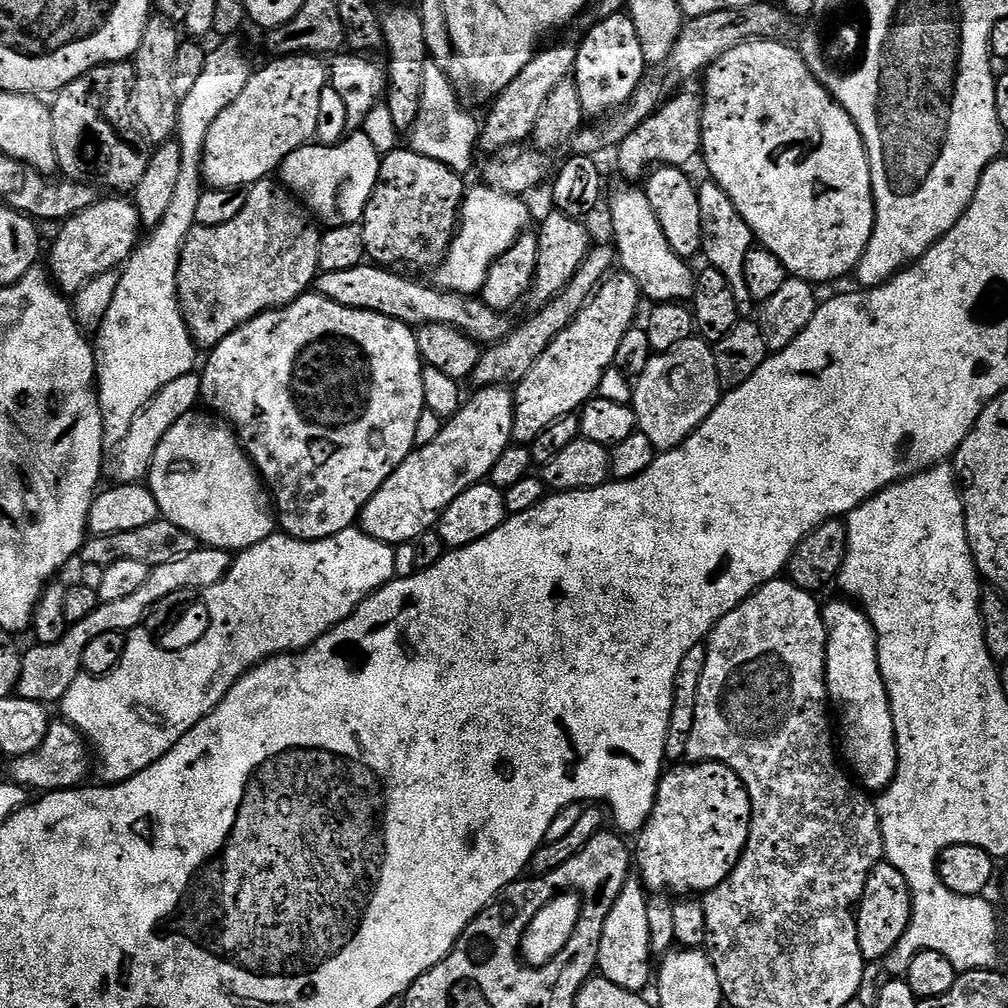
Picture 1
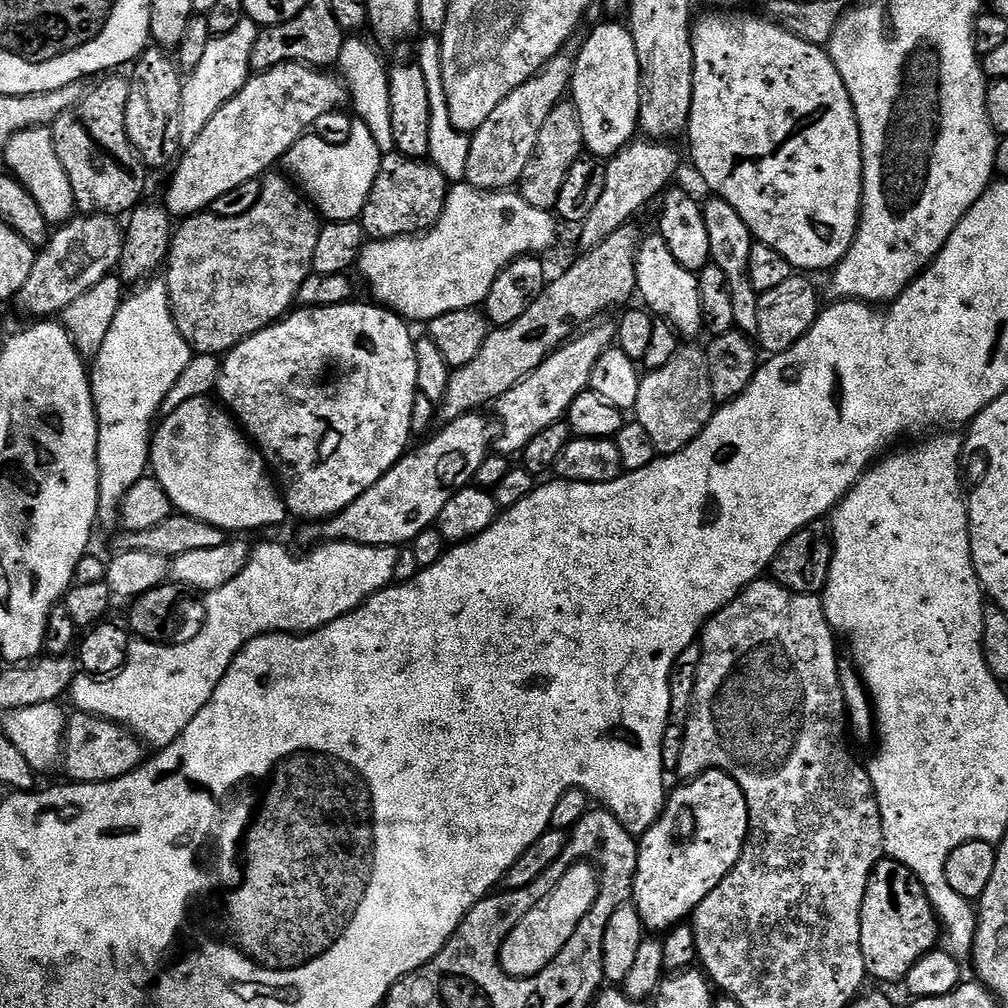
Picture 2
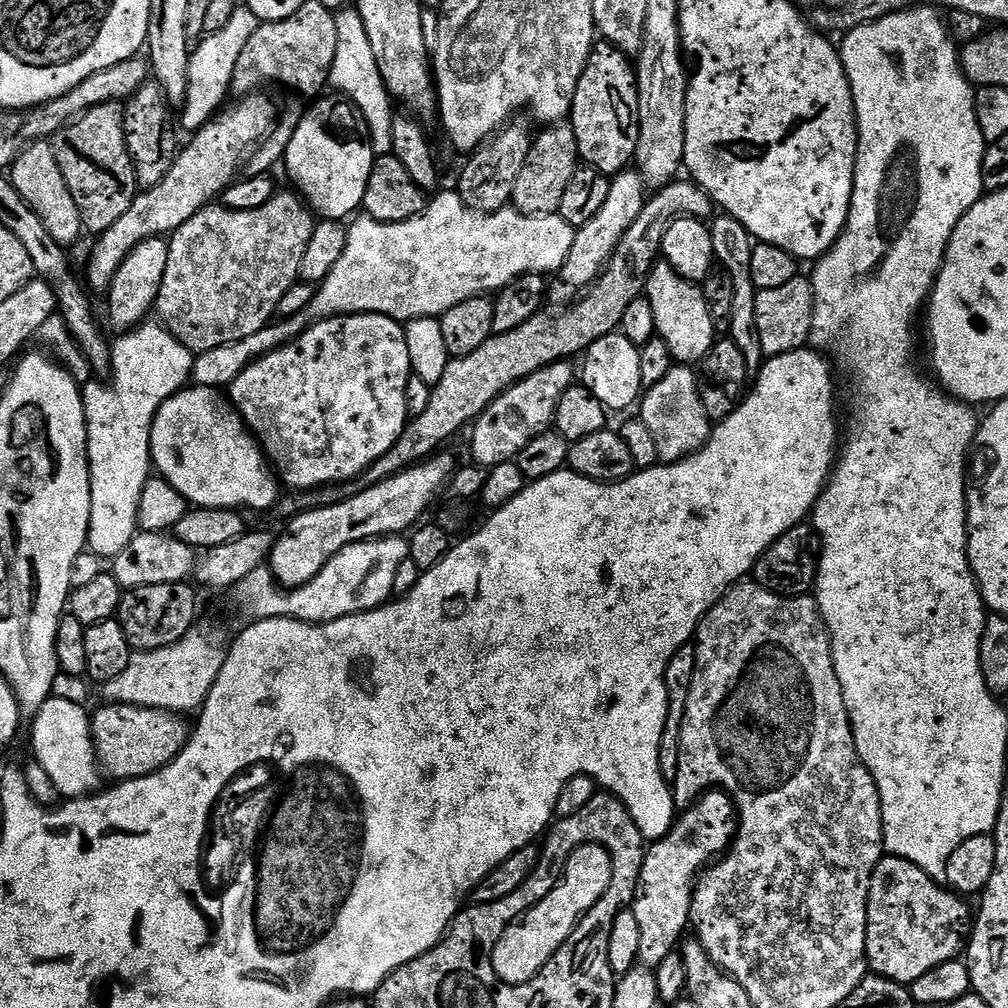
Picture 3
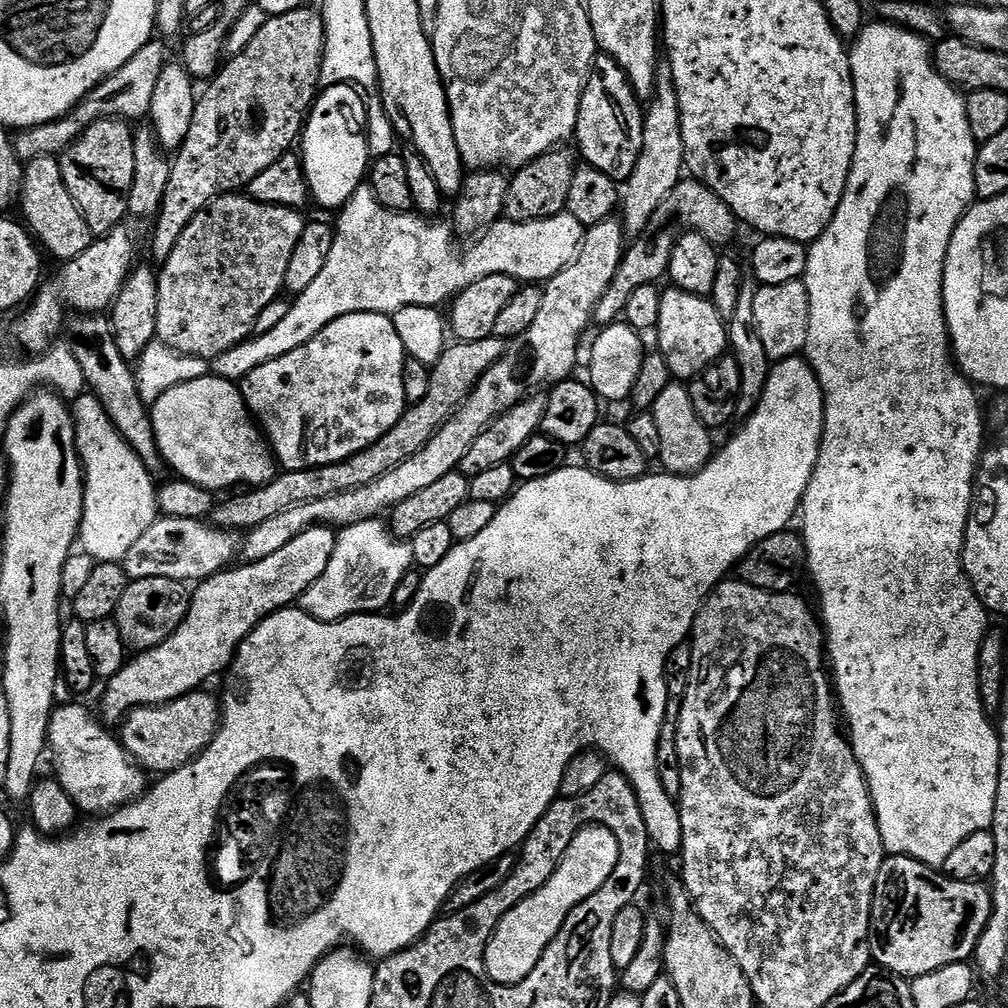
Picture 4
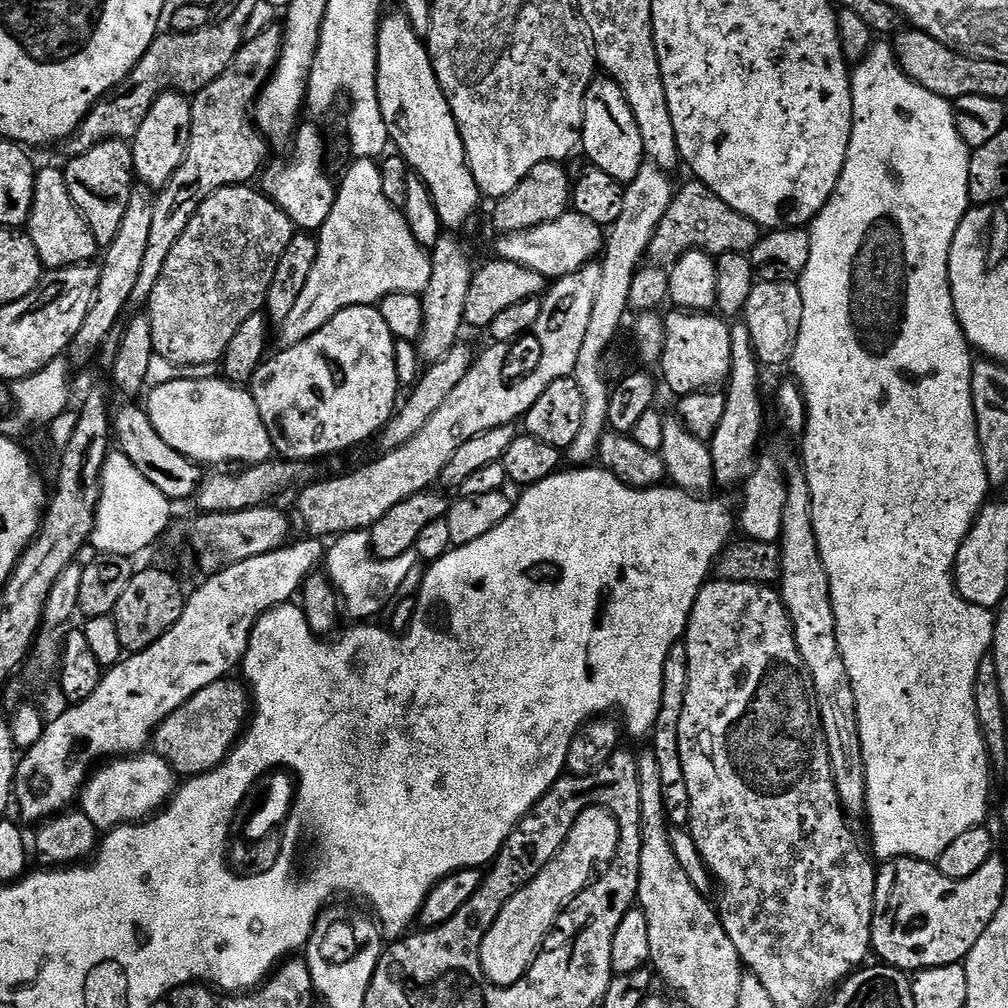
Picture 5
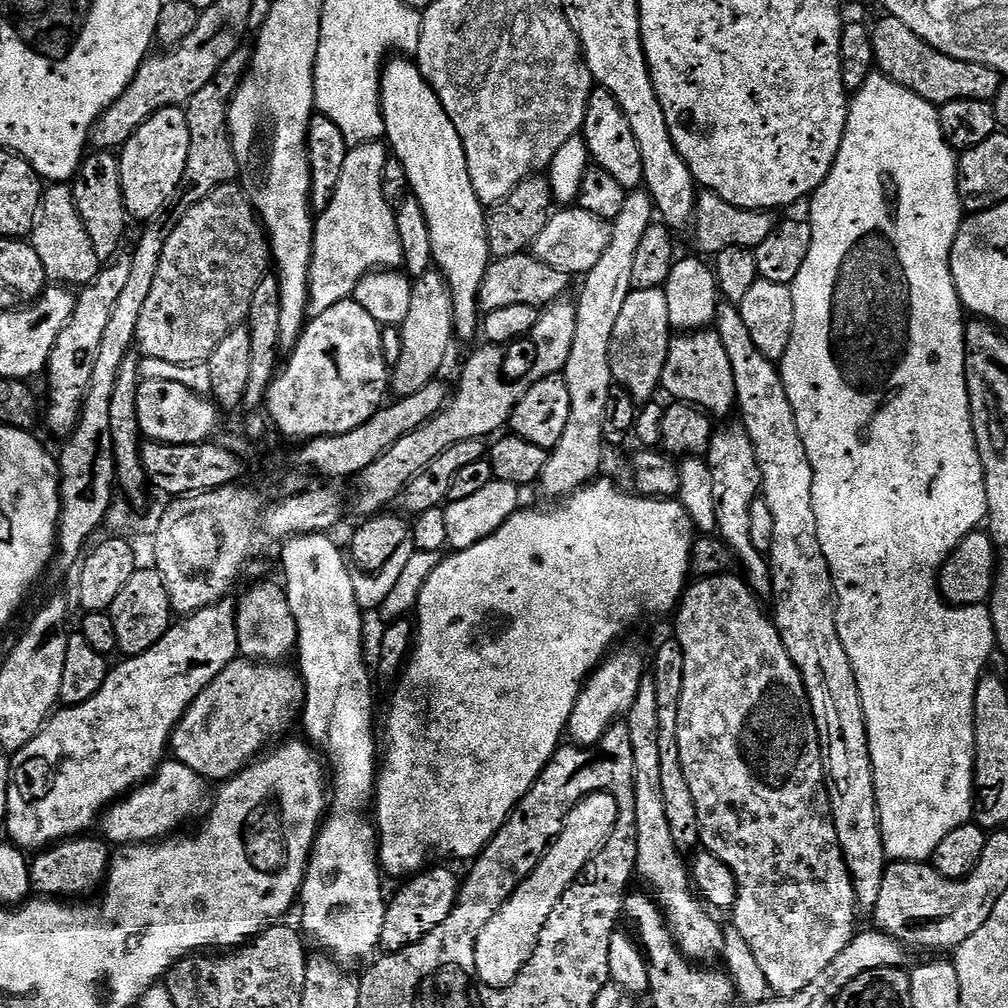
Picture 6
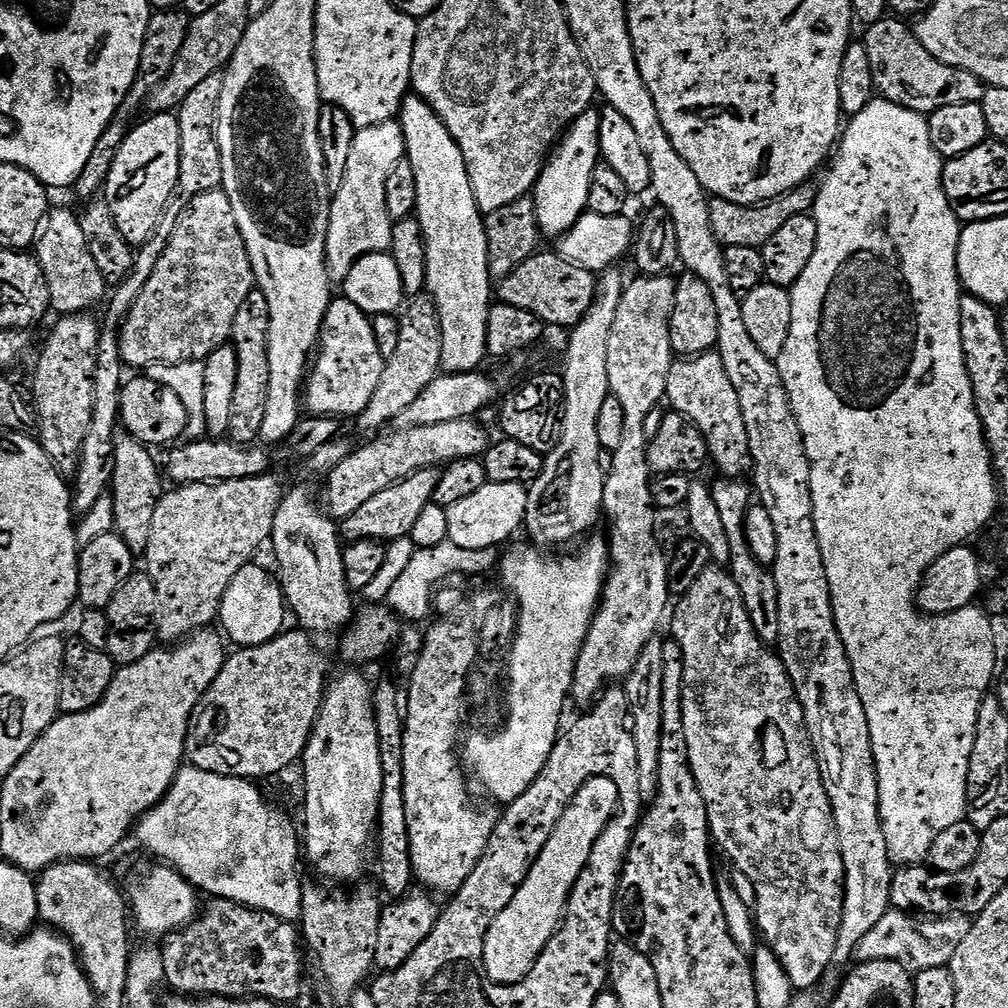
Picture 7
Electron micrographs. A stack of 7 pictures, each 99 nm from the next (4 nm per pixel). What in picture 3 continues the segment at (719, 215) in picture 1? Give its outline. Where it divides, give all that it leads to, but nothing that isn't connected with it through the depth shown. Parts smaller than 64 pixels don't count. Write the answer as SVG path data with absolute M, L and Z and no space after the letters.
M727 214L718 216L710 224L714 246L716 247L716 258L722 265L723 271L732 277L734 290L736 291L734 294L734 314L732 315L730 338L736 343L738 350L742 350L749 369L756 370L763 365L766 357L762 350L762 338L758 338L758 318L754 314L758 290L750 278L750 254L754 247L754 241L751 234L746 230L746 226L742 226L742 222L738 222L738 218Z

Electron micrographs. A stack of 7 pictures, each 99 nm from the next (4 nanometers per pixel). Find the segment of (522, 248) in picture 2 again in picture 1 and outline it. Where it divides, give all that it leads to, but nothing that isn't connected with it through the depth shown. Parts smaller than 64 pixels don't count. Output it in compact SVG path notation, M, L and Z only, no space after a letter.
M487 186L469 187L464 193L464 202L460 205L460 223L456 237L448 248L444 261L435 269L435 287L446 292L457 292L462 296L476 296L484 289L486 274L490 266L518 238L529 231L528 208L518 196L511 196Z

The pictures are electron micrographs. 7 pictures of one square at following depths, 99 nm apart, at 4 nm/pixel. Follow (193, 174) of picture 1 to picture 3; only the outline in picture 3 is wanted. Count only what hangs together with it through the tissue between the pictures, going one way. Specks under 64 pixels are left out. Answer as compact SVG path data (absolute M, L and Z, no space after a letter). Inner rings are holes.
M237 6L234 10L233 17L230 18L230 22L226 22L226 26L222 26L222 30L207 33L207 35L199 41L201 44L198 45L197 48L195 45L195 47L191 49L188 58L188 93L182 105L182 111L184 111L184 120L182 116L183 131L185 128L188 134L199 132L201 128L205 128L206 125L209 124L213 116L217 115L217 113L225 107L226 101L224 101L224 99L230 96L232 92L234 66L238 66L238 57L241 56L246 42L250 42L250 37L254 34L254 30L258 30L261 23L262 21L260 21L247 6ZM145 322L132 332L125 332L112 344L110 381L83 385L86 430L88 431L88 465L92 497L87 547L95 556L115 558L122 554L138 533L138 504L146 482L153 475L152 427L158 410L174 394L178 394L192 378L194 353L178 342L159 322Z

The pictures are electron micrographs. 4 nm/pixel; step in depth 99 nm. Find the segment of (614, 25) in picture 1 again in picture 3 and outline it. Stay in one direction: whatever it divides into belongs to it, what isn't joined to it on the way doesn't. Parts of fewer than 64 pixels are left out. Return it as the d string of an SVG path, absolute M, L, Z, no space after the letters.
M607 42L593 47L574 94L570 123L578 138L581 161L613 178L625 171L637 159L640 137L640 99L636 85L636 70L629 53Z

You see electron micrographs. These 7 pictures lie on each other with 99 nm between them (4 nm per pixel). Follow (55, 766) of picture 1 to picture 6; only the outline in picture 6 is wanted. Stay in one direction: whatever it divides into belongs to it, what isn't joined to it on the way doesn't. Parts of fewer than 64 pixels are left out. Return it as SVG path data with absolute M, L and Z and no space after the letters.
M237 658L215 676L194 698L194 702L184 711L184 716L172 731L170 752L190 770L194 770L205 781L223 782L231 780L237 772L249 767L252 759L263 753L273 743L275 736L284 732L284 727L292 720L292 711L297 711L302 700L302 680L297 669L283 668L280 662L257 662L251 658Z

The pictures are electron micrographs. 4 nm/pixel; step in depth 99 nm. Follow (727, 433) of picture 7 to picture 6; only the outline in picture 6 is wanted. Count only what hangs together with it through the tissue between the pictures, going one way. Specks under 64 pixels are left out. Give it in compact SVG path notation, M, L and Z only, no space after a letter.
M688 330L673 335L668 343L660 388L668 391L673 401L691 404L713 417L728 416L731 412L733 415L736 408L734 370L730 370L730 358L726 358L726 346L722 346L719 334L714 330Z

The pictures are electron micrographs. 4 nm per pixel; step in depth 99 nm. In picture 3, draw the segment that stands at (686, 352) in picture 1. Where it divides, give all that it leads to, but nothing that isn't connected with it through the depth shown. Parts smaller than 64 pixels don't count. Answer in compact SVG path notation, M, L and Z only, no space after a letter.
M674 366L662 382L643 393L639 408L639 419L644 420L646 426L650 426L650 434L654 434L658 454L665 464L676 464L688 456L693 456L712 436L714 421L706 414L706 406L702 406L700 377L695 367Z

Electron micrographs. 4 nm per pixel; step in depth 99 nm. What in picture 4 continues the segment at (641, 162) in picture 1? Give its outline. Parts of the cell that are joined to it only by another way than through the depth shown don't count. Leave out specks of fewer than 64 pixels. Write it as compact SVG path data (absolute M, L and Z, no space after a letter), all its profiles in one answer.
M609 218L585 231L579 254L570 266L560 271L554 279L543 285L543 300L538 315L528 333L526 341L534 354L531 381L535 384L560 383L569 379L578 360L578 344L582 330L591 323L595 311L616 277L617 268L623 260L626 248L626 233L623 223Z

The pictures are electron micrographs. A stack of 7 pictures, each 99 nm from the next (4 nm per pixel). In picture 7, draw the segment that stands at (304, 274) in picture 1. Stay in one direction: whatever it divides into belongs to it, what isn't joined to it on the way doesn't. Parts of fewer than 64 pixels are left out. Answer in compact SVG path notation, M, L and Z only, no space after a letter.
M224 191L200 192L188 201L186 207L181 212L184 213L179 213L176 216L176 225L172 231L172 236L169 238L167 246L164 247L163 254L158 258L158 264L154 266L154 272L150 274L150 280L146 282L144 289L138 294L134 306L128 311L128 315L124 317L118 328L120 359L129 369L140 368L136 370L148 370L154 364L190 364L207 360L211 352L223 348L229 343L234 317L238 314L242 302L246 302L248 295L254 291L256 276L252 273L250 258L246 254L246 246L242 242L242 234L238 230L238 222L234 218L234 208L230 206L230 198L226 198Z

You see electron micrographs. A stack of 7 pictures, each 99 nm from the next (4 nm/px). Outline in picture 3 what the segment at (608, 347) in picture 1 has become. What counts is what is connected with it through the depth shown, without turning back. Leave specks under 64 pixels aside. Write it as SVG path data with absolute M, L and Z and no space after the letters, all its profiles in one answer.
M568 362L549 364L548 367L530 374L525 380L520 380L505 390L471 425L472 456L479 467L491 469L502 462L510 462L519 454L538 434L549 431L556 418L556 407L577 379L578 372L572 369Z

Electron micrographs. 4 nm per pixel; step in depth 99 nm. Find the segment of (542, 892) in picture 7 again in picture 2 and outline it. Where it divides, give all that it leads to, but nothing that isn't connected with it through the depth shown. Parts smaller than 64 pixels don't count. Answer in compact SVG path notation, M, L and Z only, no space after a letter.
M581 862L566 870L560 885L537 908L530 910L530 914L526 914L526 918L522 918L522 922L518 922L518 926L514 926L514 930L510 930L510 934L504 939L500 947L500 964L504 968L504 973L513 978L527 978L536 976L542 969L547 968L549 962L564 949L566 942L572 940L574 930L578 930L582 918L586 918L589 910L595 908L599 893L600 877L593 865Z

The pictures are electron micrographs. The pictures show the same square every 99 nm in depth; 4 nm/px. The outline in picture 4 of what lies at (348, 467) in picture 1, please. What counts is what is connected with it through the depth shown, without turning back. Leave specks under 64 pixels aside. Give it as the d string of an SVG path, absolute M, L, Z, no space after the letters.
M355 312L340 316L334 322L330 322L321 332L314 334L314 338L310 338L310 342L298 346L298 350L290 350L290 354L282 354L282 358L274 358L262 366L258 366L258 370L254 370L244 377L239 385L239 390L244 395L249 412L252 413L257 425L262 429L277 465L285 472L317 468L323 464L335 464L336 461L353 456L356 452L366 451L373 442L385 436L400 421L404 409L409 407L405 387L402 386L405 359L406 353L402 340L398 338L398 331L395 330L391 315L383 312Z

